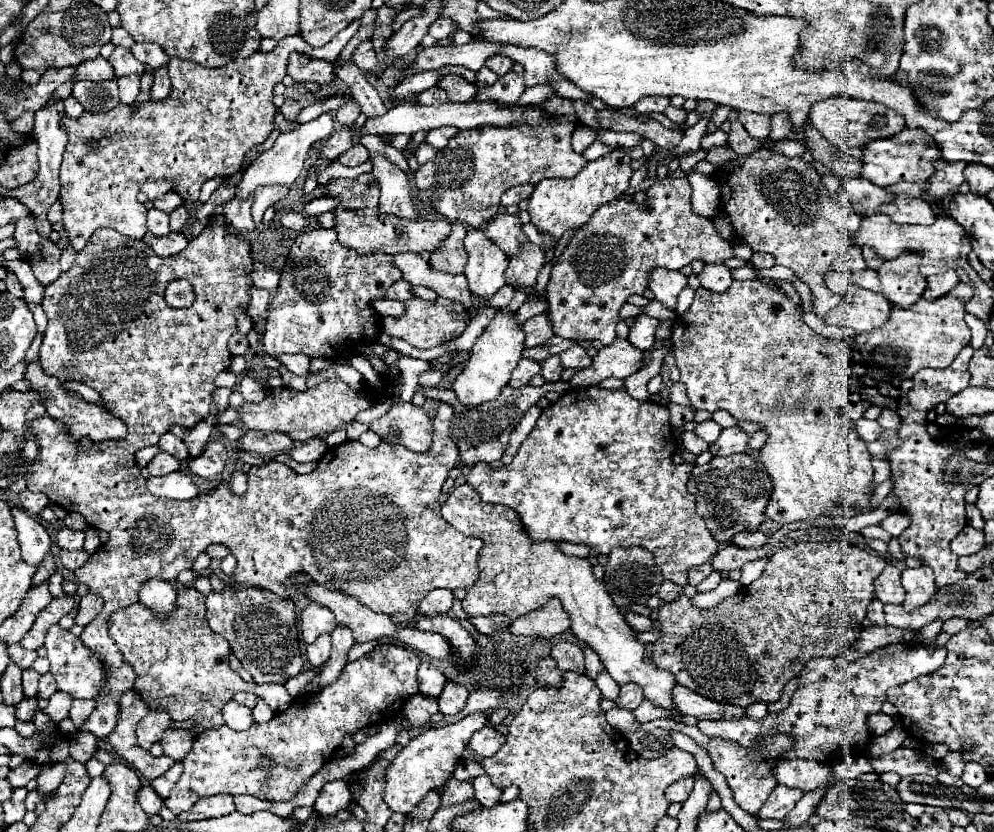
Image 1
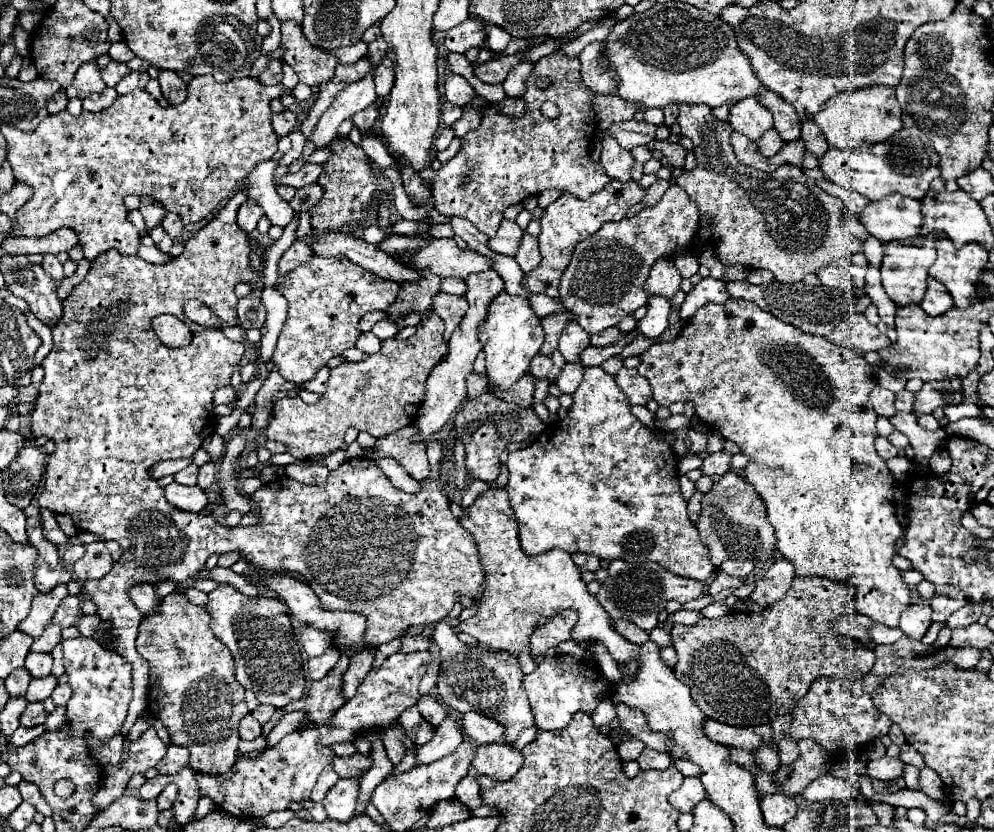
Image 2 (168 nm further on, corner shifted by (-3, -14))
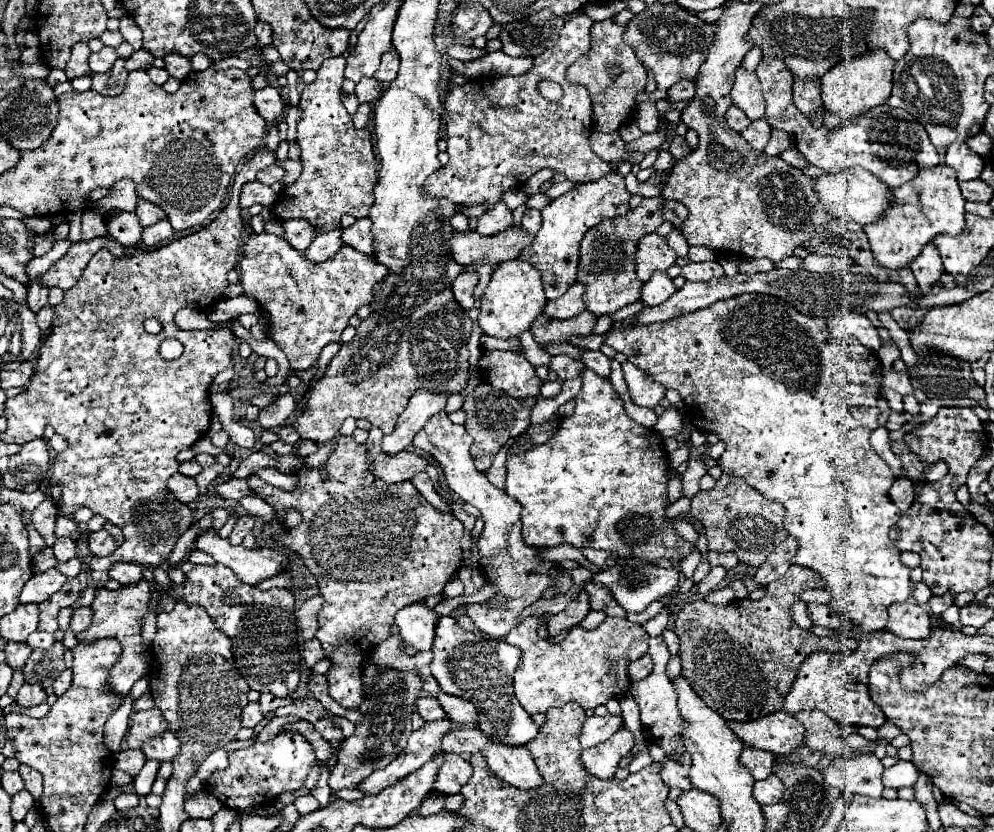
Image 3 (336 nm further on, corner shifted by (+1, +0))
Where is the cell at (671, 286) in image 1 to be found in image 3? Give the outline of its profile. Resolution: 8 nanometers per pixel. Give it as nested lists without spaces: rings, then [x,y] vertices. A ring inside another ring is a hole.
[[[651,232],[641,238],[637,244],[635,254],[635,266],[637,276],[641,282],[647,282],[653,272],[667,272],[667,268],[677,260],[677,254],[673,248],[669,248],[667,240],[661,238],[657,232]]]

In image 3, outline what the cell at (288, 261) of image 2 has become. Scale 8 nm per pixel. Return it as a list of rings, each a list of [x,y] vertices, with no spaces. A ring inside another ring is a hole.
[[[333,230],[327,234],[319,234],[313,240],[313,244],[302,253],[311,262],[323,262],[325,258],[331,258],[341,246],[343,246],[343,242],[339,238],[339,230]]]

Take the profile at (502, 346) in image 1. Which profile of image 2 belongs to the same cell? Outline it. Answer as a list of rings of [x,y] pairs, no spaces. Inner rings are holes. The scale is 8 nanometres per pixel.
[[[501,292],[497,300],[489,304],[489,318],[485,320],[485,324],[481,324],[479,338],[487,360],[489,392],[495,394],[495,388],[509,388],[529,370],[533,356],[541,350],[545,332],[541,328],[541,318],[533,312],[533,308],[529,308],[529,300]]]

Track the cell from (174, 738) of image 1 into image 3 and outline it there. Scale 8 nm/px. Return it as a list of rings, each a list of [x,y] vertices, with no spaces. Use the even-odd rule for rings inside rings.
[[[167,730],[161,738],[153,738],[153,742],[145,742],[143,754],[159,762],[171,762],[177,756],[179,748],[181,748],[181,742],[173,732]]]

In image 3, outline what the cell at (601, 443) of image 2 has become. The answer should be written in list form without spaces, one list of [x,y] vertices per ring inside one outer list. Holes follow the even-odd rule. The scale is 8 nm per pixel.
[[[583,368],[581,378],[583,386],[575,396],[575,412],[569,418],[561,418],[553,436],[545,444],[531,446],[529,450],[519,452],[513,448],[507,452],[505,492],[523,506],[523,542],[539,548],[561,544],[571,544],[575,548],[589,546],[617,552],[625,558],[643,558],[647,562],[659,562],[665,558],[671,564],[679,564],[693,552],[693,544],[687,542],[667,520],[669,456],[663,438],[625,414],[623,400],[611,386],[609,378],[603,378],[589,368]]]

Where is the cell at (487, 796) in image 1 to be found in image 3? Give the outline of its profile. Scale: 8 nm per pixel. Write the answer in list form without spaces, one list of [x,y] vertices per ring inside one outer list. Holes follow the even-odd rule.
[[[451,754],[449,762],[441,766],[441,774],[437,776],[433,790],[441,794],[457,794],[461,786],[469,782],[469,778],[471,778],[471,764],[463,756]]]

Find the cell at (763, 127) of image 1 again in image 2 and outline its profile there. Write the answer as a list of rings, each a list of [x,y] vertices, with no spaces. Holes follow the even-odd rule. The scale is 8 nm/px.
[[[757,98],[741,100],[729,110],[729,122],[733,130],[743,132],[751,140],[759,140],[763,132],[773,128],[773,116],[767,108],[759,104]]]

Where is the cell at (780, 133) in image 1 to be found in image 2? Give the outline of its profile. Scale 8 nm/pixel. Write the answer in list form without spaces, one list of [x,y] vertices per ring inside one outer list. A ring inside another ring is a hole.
[[[771,128],[771,130],[767,130],[755,144],[757,144],[759,154],[765,156],[765,158],[769,158],[769,156],[773,156],[775,152],[779,152],[779,148],[783,146],[783,140],[781,140],[781,136]]]

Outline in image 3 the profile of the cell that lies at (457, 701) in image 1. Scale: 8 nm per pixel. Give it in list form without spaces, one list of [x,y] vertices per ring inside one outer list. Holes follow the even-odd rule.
[[[447,718],[439,722],[425,722],[417,732],[411,732],[407,748],[389,766],[365,778],[359,784],[359,790],[363,794],[377,794],[385,786],[391,786],[399,778],[421,768],[433,754],[437,754],[437,750],[441,750],[441,740],[449,730],[451,722]]]

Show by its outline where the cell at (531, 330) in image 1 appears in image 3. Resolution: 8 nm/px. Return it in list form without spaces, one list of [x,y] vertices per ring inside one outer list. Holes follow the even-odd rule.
[[[573,284],[563,296],[559,296],[555,300],[547,300],[545,316],[553,318],[553,320],[567,320],[567,318],[581,314],[585,310],[585,304],[581,300],[583,290],[585,288],[581,284]]]

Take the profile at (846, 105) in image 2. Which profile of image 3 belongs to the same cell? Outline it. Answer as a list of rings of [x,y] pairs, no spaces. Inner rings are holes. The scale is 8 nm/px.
[[[877,50],[877,54],[865,54],[865,58],[851,58],[849,62],[833,66],[833,70],[829,70],[825,78],[821,78],[821,98],[825,110],[829,114],[837,114],[851,120],[863,116],[875,106],[885,104],[893,88],[894,64],[895,61],[883,50]]]

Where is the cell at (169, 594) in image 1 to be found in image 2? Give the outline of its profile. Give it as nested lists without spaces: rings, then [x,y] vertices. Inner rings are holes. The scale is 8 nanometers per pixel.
[[[137,584],[137,586],[129,588],[129,596],[131,596],[133,604],[137,604],[141,614],[147,614],[149,610],[153,610],[157,606],[153,584]]]

